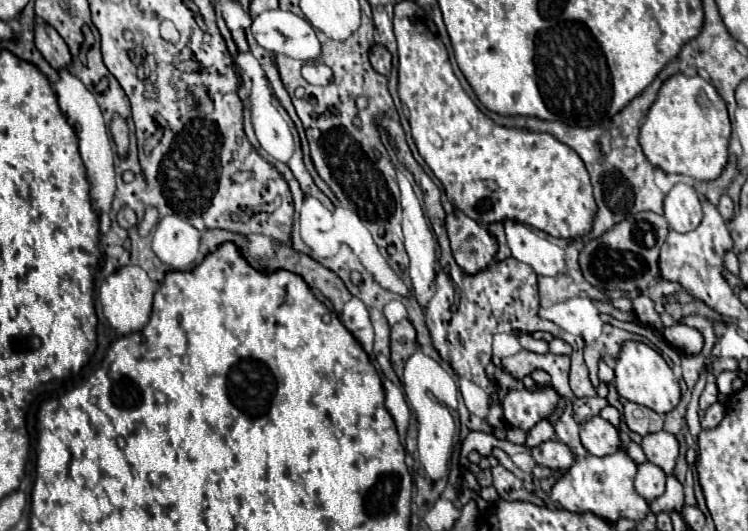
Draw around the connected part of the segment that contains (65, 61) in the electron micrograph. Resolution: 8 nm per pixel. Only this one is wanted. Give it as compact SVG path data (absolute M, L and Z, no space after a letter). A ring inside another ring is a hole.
M35 17L35 47L55 69L67 67L71 63L71 53L67 49L67 43L59 37L55 29L51 29L51 25L47 25L39 17Z

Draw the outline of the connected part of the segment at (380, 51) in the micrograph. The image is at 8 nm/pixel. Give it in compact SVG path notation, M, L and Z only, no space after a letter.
M375 43L375 45L371 47L369 61L371 61L371 65L373 65L375 71L379 71L379 73L383 73L383 75L389 75L389 71L391 71L391 53L389 53L383 45Z

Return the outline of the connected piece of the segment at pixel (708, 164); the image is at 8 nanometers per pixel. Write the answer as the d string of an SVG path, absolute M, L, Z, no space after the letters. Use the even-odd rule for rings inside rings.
M675 73L667 77L657 91L657 99L649 107L641 125L639 145L653 167L665 173L683 173L697 181L717 179L727 165L731 123L725 101L717 89L699 75L689 77Z

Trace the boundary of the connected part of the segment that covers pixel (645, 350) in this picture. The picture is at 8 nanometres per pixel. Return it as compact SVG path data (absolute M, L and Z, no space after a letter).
M623 341L615 365L615 385L621 397L635 401L639 405L647 405L649 409L655 409L655 413L659 415L673 411L681 399L679 383L667 361L661 357L659 351L641 341Z

